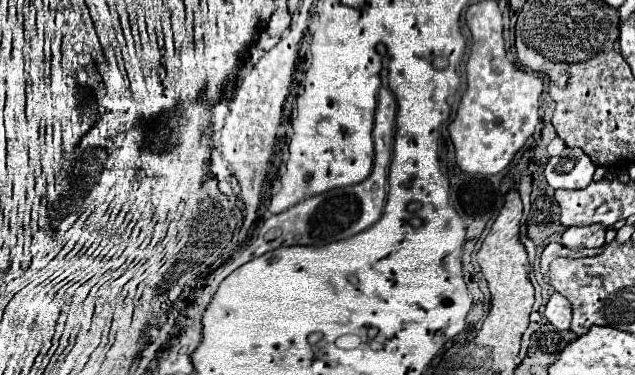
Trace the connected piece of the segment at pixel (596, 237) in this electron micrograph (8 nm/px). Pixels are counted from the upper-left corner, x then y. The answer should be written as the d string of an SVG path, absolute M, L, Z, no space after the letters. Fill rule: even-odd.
M587 225L587 227L567 227L561 235L561 245L573 251L585 247L603 247L605 243L605 227L601 225Z

